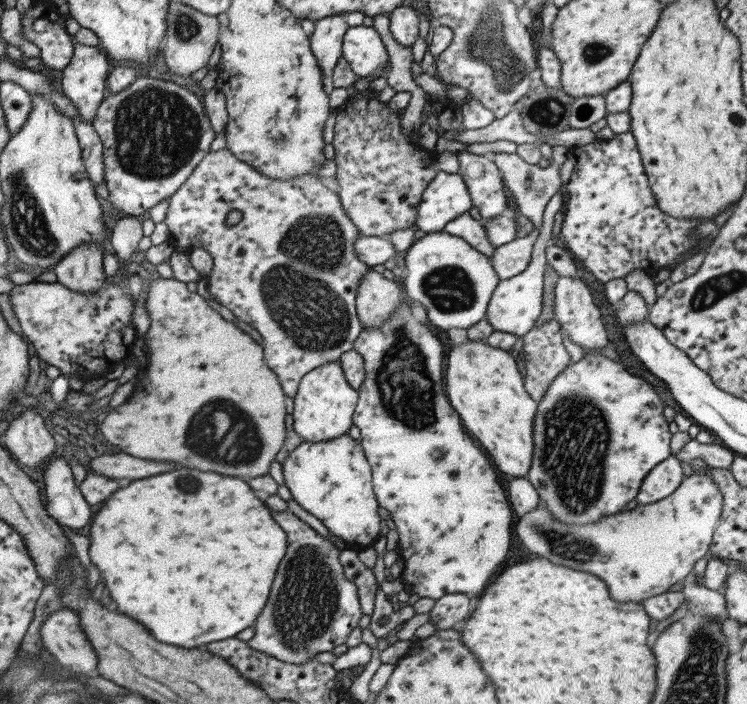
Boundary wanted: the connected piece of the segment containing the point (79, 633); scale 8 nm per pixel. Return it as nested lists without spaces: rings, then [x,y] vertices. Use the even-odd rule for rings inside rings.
[[[69,607],[52,612],[40,626],[40,637],[53,660],[73,672],[95,672],[96,652],[80,627],[78,614]]]

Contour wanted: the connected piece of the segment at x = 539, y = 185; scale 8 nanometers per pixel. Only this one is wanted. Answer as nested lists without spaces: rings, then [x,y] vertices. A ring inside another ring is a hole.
[[[558,141],[550,144],[550,148],[552,162],[545,168],[536,164],[527,164],[516,153],[492,152],[489,155],[500,172],[504,188],[508,191],[508,194],[513,196],[513,202],[515,202],[515,208],[519,210],[519,214],[528,218],[535,227],[539,228],[541,228],[542,214],[547,202],[556,192],[560,191],[561,181],[559,180],[558,170],[569,153],[565,146],[558,145]]]

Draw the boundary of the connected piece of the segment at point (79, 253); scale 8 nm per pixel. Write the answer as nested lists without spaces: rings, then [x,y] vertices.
[[[88,242],[80,244],[73,250],[70,250],[55,266],[52,271],[55,273],[56,282],[66,286],[73,292],[97,292],[104,283],[103,269],[101,261],[103,260],[103,244]]]

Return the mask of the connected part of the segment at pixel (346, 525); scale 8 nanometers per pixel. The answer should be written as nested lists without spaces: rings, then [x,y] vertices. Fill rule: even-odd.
[[[347,433],[326,440],[325,442],[303,442],[298,444],[280,463],[284,485],[288,488],[291,498],[303,508],[318,518],[328,532],[341,540],[345,548],[356,552],[365,550],[381,537],[377,515],[377,501],[371,486],[371,471],[366,462],[361,445],[351,439]]]

